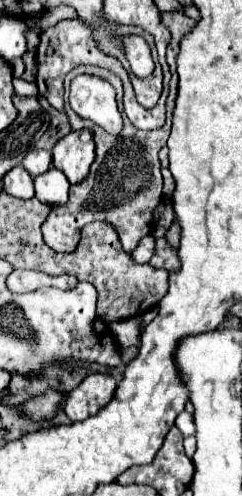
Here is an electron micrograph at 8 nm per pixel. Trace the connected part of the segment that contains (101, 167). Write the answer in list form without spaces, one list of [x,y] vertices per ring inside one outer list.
[[[65,104],[65,112],[69,116],[71,128],[89,128],[95,140],[95,160],[91,164],[89,176],[73,184],[69,190],[69,202],[63,206],[53,206],[47,220],[43,222],[43,238],[49,248],[55,252],[73,252],[79,244],[79,232],[83,226],[101,220],[113,224],[119,234],[119,240],[125,252],[131,252],[137,242],[151,232],[151,212],[161,202],[161,170],[159,170],[159,150],[167,144],[171,118],[165,120],[163,128],[157,130],[137,130],[137,128],[123,128],[121,134],[113,136],[93,124],[91,120],[79,118],[69,104]]]

